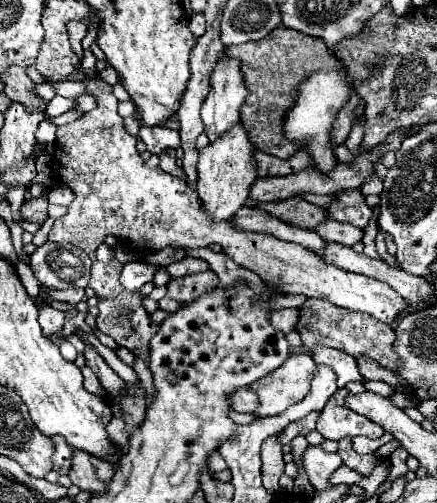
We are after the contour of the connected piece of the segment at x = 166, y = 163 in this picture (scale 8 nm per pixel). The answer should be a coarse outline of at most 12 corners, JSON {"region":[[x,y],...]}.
{"region":[[161,153],[159,167],[179,179],[185,179],[185,171],[175,165],[173,153]]}

